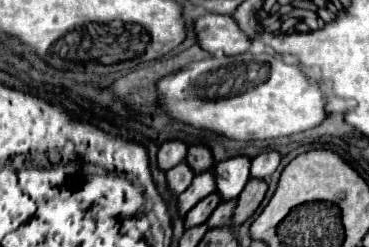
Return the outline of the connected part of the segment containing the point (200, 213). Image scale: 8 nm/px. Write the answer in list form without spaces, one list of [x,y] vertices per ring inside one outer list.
[[[211,193],[211,195],[207,195],[205,199],[201,199],[201,201],[199,201],[199,203],[197,203],[197,205],[195,205],[187,215],[185,215],[185,219],[183,219],[185,229],[205,223],[207,217],[211,215],[211,211],[213,211],[219,203],[221,203],[221,199],[219,199],[217,193]]]

